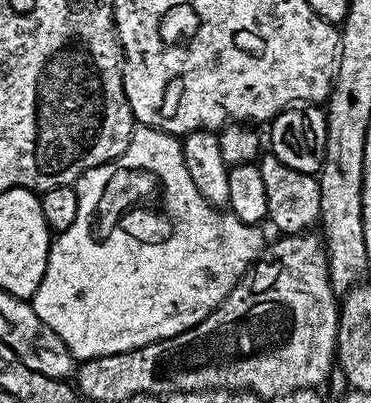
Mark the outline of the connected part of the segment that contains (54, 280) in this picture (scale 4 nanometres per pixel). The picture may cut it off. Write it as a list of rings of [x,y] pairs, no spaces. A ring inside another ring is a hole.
[[[135,124],[134,134],[126,150],[116,159],[90,169],[84,176],[79,177],[76,188],[78,191],[76,223],[72,223],[72,227],[68,227],[51,240],[44,279],[32,298],[36,315],[40,315],[40,319],[44,319],[44,323],[48,323],[48,327],[52,327],[52,331],[56,331],[60,339],[64,339],[64,343],[70,348],[70,354],[75,359],[87,361],[93,357],[132,351],[136,347],[163,341],[196,327],[196,323],[203,321],[236,287],[239,279],[249,271],[250,266],[262,254],[264,240],[262,241],[261,232],[263,230],[257,225],[249,225],[236,219],[236,215],[232,212],[215,208],[204,199],[203,195],[200,195],[200,191],[192,183],[192,178],[185,167],[182,141],[172,133],[165,133],[147,125]]]

